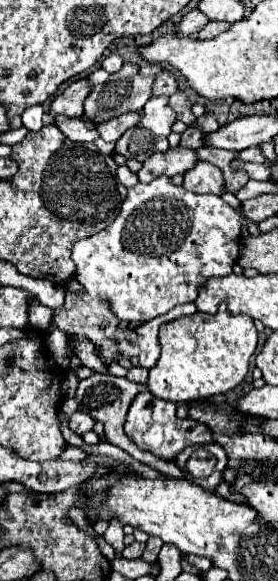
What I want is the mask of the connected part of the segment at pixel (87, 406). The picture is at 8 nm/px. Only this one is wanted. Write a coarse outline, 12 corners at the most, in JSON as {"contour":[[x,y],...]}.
{"contour":[[99,373],[79,381],[81,411],[107,441],[151,469],[185,477],[175,461],[141,451],[123,423],[141,385]]}

